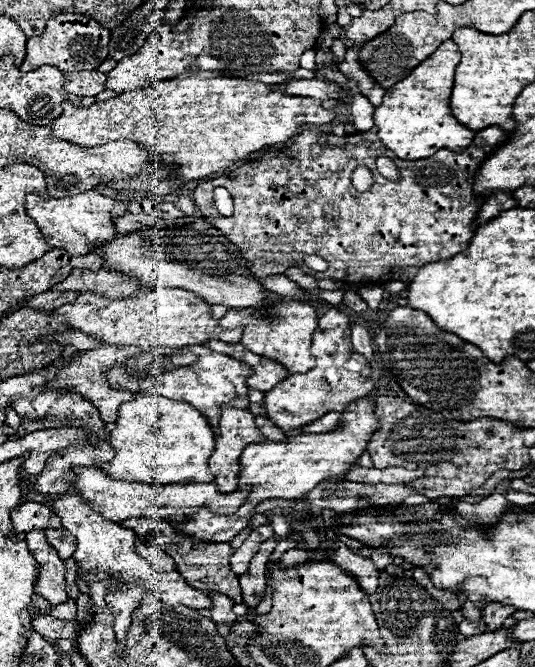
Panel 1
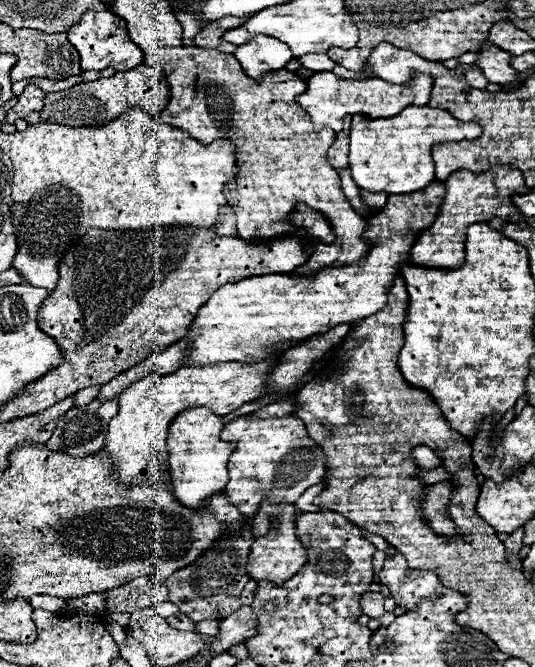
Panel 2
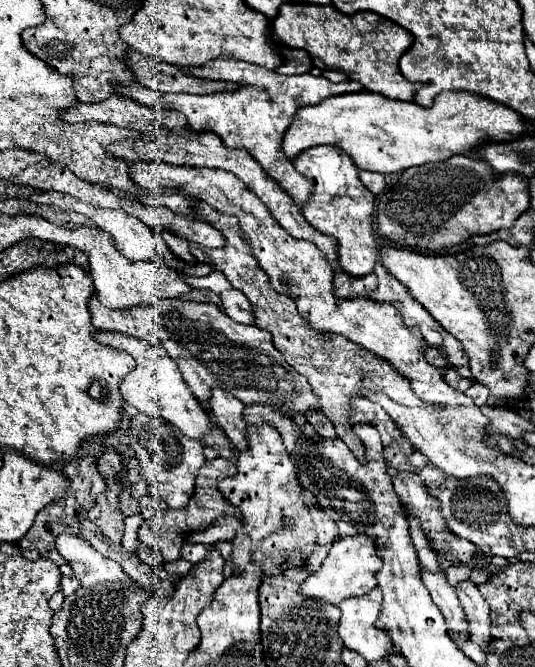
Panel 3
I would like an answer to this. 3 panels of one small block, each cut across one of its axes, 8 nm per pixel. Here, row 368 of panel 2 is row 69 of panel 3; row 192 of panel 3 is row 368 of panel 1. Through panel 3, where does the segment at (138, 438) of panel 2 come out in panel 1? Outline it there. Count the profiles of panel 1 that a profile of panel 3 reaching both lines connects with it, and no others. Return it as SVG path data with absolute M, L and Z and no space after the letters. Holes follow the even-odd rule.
M272 300L272 306L268 310L276 310L276 318L272 322L260 322L258 318L252 318L252 310L228 310L224 318L220 318L220 326L226 328L238 328L244 326L242 344L252 350L258 356L272 358L288 368L290 374L308 372L314 366L314 356L310 352L312 348L312 334L318 326L318 314L316 308L306 300Z

